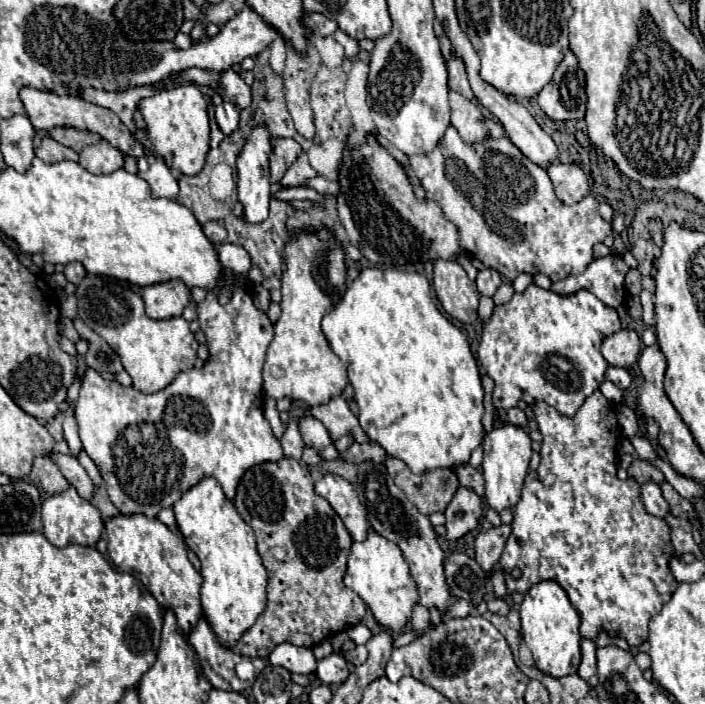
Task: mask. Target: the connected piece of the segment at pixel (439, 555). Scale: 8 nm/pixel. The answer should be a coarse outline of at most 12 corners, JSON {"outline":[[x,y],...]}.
{"outline":[[367,461],[357,495],[371,529],[401,549],[427,609],[453,595],[429,517]]}

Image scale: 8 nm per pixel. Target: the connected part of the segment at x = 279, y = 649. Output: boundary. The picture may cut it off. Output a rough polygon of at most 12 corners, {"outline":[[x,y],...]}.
{"outline":[[281,643],[269,667],[309,675],[317,661],[307,647]]}

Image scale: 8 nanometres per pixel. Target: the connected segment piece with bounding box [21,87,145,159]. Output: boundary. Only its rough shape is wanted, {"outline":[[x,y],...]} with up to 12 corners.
{"outline":[[21,89],[39,131],[73,127],[141,159],[143,143],[109,109]]}

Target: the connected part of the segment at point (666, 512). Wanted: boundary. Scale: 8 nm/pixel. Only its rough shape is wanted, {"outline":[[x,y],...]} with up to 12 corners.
{"outline":[[643,485],[643,505],[655,517],[671,515],[661,485]]}

